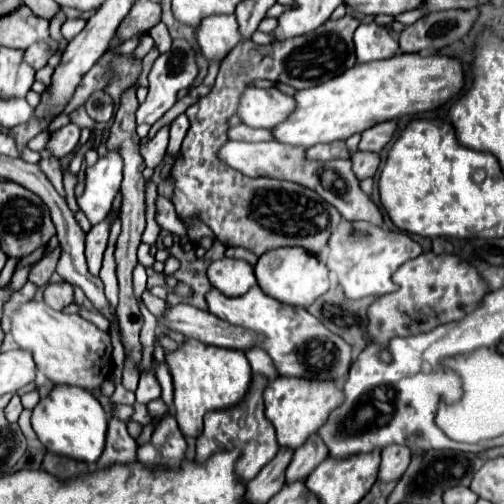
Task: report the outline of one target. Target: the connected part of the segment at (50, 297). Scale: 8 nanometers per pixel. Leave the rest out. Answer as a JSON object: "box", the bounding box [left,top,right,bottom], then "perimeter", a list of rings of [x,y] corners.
{"box":[44,281,74,309],"perimeter":[[[56,281],[56,283],[48,283],[44,287],[44,301],[52,307],[52,309],[64,309],[66,305],[70,305],[74,301],[74,289],[70,283],[66,281]]]}

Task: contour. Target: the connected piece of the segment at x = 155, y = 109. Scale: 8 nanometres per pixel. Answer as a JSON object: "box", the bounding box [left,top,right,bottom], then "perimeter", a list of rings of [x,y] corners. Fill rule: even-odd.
{"box":[136,39,198,125],"perimeter":[[[174,39],[174,45],[168,53],[160,55],[148,75],[150,79],[150,87],[148,87],[148,97],[146,101],[138,107],[136,111],[136,123],[148,123],[154,125],[174,103],[176,103],[176,93],[180,89],[190,87],[190,83],[194,81],[194,77],[198,75],[198,65],[196,65],[196,55],[198,51],[194,49],[194,45],[190,41],[184,39]]]}

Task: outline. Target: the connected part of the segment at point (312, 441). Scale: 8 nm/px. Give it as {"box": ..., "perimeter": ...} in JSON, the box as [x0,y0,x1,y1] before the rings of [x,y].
{"box":[286,433,328,483],"perimeter":[[[314,433],[300,449],[294,451],[294,457],[286,469],[286,483],[304,481],[326,457],[328,457],[328,449]]]}

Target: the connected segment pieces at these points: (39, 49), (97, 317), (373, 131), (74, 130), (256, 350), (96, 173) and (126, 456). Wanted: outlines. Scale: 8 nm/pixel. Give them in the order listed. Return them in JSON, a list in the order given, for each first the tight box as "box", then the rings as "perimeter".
[{"box":[24,43,50,69],"perimeter":[[[42,43],[32,45],[30,49],[24,51],[24,61],[28,65],[32,65],[34,69],[42,69],[48,63],[48,59],[50,59],[50,53],[48,53],[48,49]]]},{"box":[80,309,109,331],"perimeter":[[[95,309],[88,311],[88,310],[82,310],[80,313],[80,316],[84,319],[90,321],[91,323],[95,324],[97,327],[99,327],[103,331],[109,330],[109,322],[106,318],[104,318],[98,311]]]},{"box":[358,121,396,153],"perimeter":[[[386,121],[386,123],[378,123],[370,129],[366,129],[362,133],[362,139],[358,143],[358,151],[372,151],[372,153],[380,153],[384,149],[384,145],[392,139],[392,133],[396,129],[394,121]]]},{"box":[46,123,80,159],"perimeter":[[[68,123],[66,127],[62,127],[56,133],[52,133],[52,137],[50,137],[46,147],[60,159],[60,157],[70,153],[78,145],[78,139],[80,139],[80,127],[76,123]]]},{"box":[246,347,278,379],"perimeter":[[[252,347],[252,349],[246,349],[246,357],[250,361],[252,367],[260,367],[260,373],[266,375],[268,379],[276,379],[278,377],[278,371],[274,369],[272,365],[272,359],[268,357],[268,353],[260,347]]]},{"box":[78,149,124,225],"perimeter":[[[110,149],[86,169],[86,187],[78,197],[78,205],[92,225],[100,223],[108,215],[112,201],[120,191],[122,169],[124,159],[120,157],[120,149]]]},{"box":[96,421,138,469],"perimeter":[[[110,421],[108,423],[108,437],[106,437],[106,449],[100,457],[100,461],[96,461],[96,469],[104,469],[116,463],[134,463],[138,451],[138,443],[136,439],[132,439],[126,431],[126,423],[124,421]]]}]

